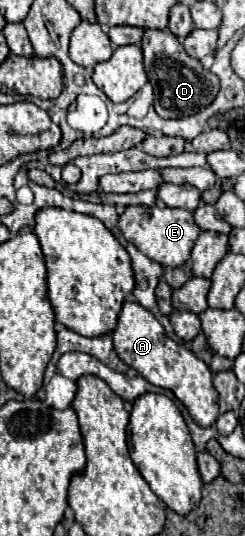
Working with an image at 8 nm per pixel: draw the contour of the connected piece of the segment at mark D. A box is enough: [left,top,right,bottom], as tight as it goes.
[142,30,220,118]

